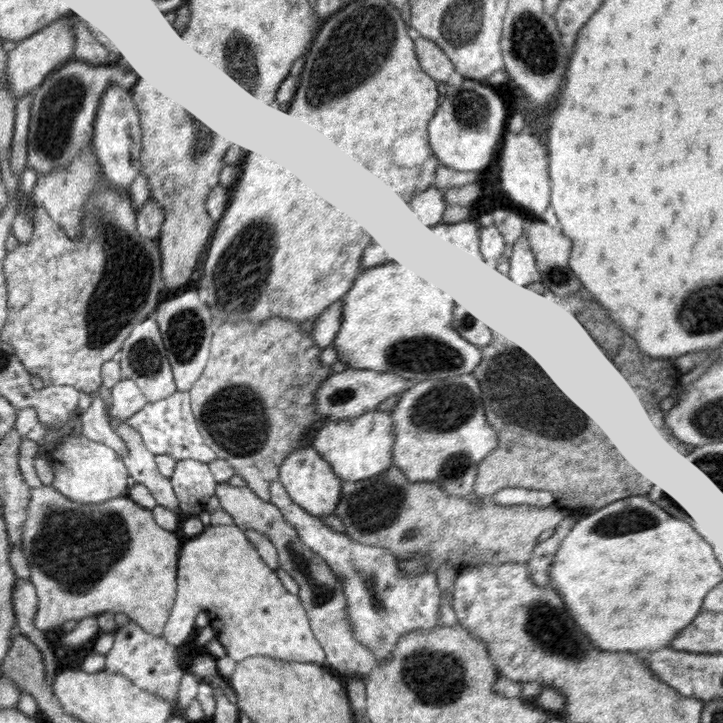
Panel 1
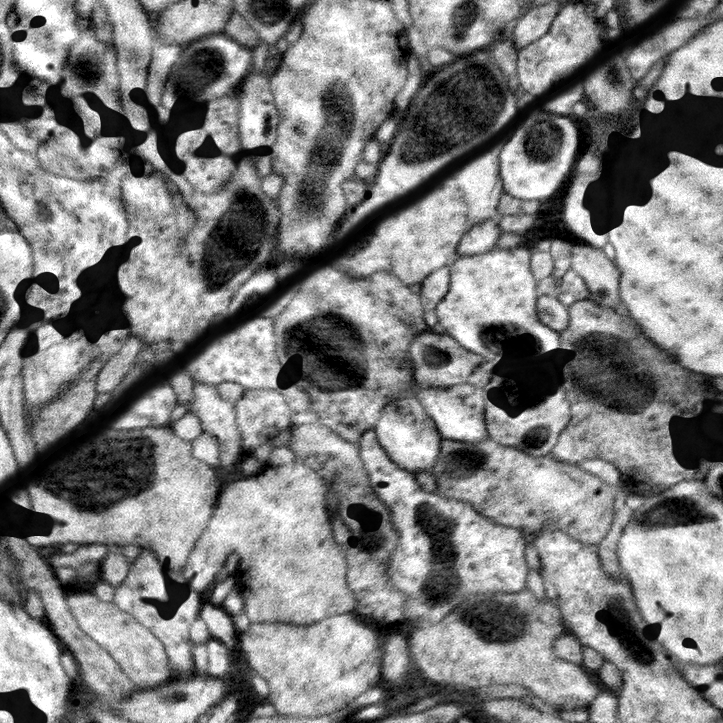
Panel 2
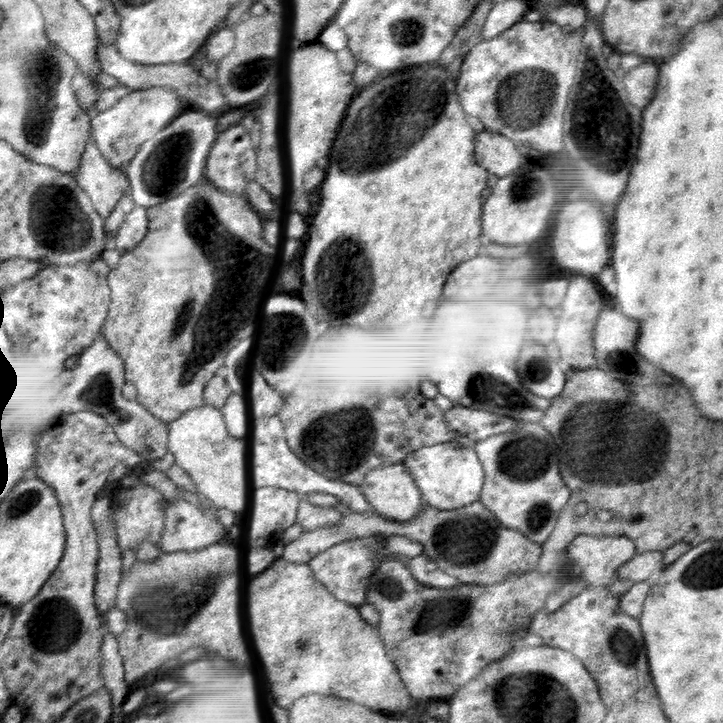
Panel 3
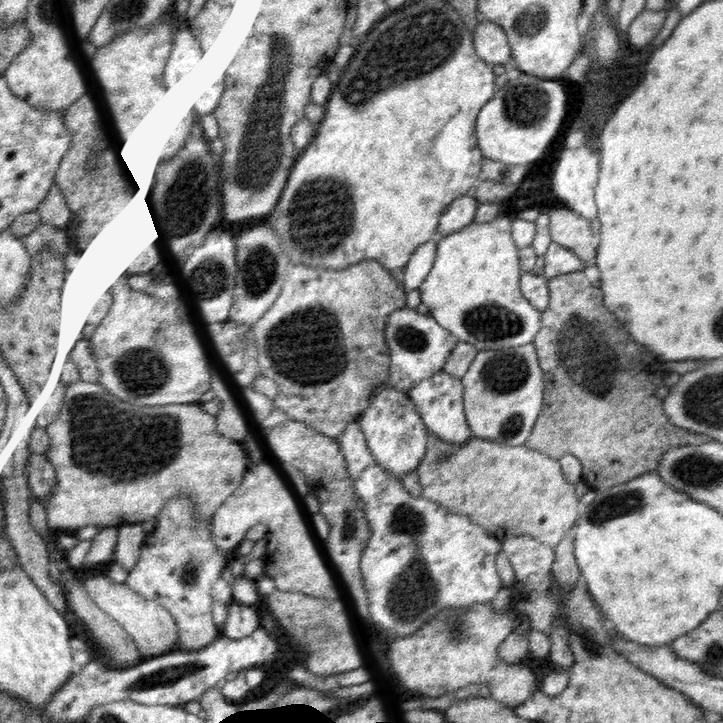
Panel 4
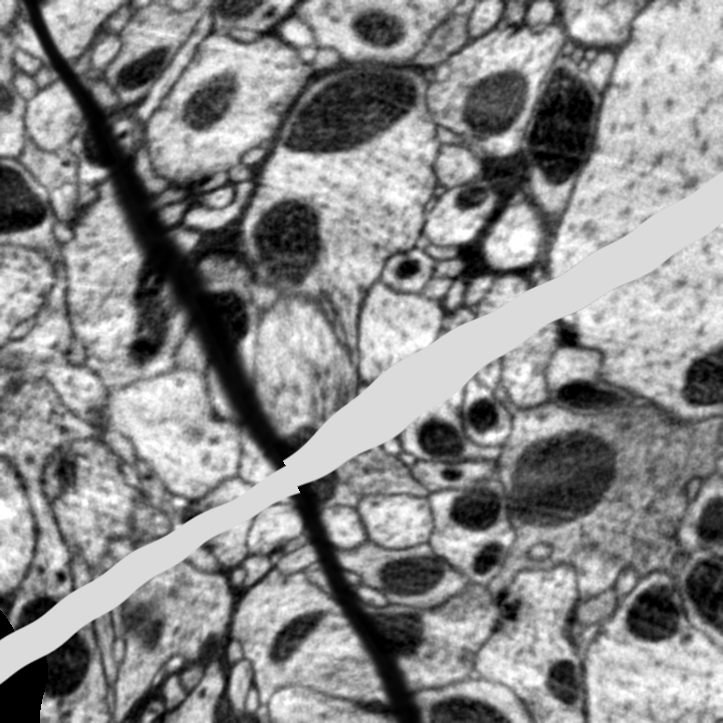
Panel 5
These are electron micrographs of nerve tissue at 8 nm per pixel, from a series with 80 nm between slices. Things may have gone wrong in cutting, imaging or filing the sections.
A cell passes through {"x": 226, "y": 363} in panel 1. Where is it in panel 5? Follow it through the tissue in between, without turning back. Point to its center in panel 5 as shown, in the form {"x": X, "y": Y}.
{"x": 309, "y": 422}

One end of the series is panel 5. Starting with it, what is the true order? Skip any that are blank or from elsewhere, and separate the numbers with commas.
5, 3, 1, 2, 4

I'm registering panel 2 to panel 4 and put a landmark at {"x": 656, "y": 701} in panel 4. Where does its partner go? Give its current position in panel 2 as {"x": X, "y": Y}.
{"x": 705, "y": 717}

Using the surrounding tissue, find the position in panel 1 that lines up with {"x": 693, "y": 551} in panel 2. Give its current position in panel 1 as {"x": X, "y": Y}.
{"x": 633, "y": 554}

